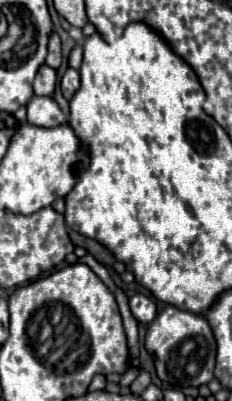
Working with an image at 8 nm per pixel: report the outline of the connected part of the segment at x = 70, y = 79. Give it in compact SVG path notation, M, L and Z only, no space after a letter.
M67 68L67 72L61 78L61 92L67 100L71 100L71 96L75 94L75 90L79 88L79 72L75 68Z

